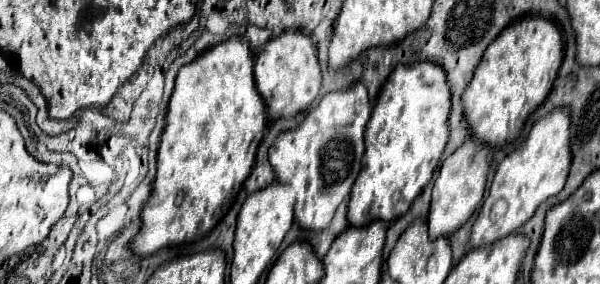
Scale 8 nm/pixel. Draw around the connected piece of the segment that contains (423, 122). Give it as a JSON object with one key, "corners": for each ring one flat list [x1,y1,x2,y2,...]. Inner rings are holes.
{"corners":[[422,62,396,66,384,84,366,128,362,170,352,186,348,222,366,226,374,220,394,222,408,212,438,166,448,140,450,84,438,64]]}

